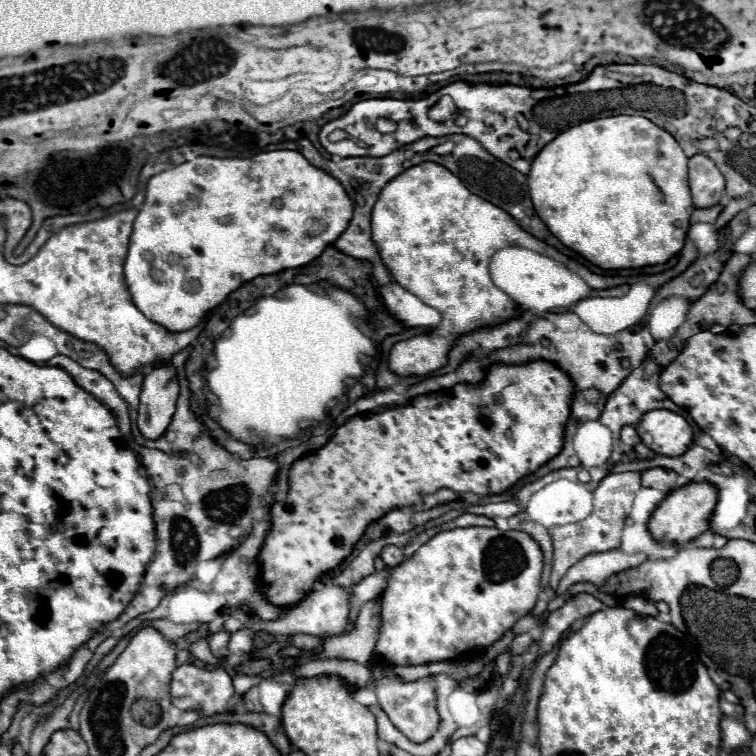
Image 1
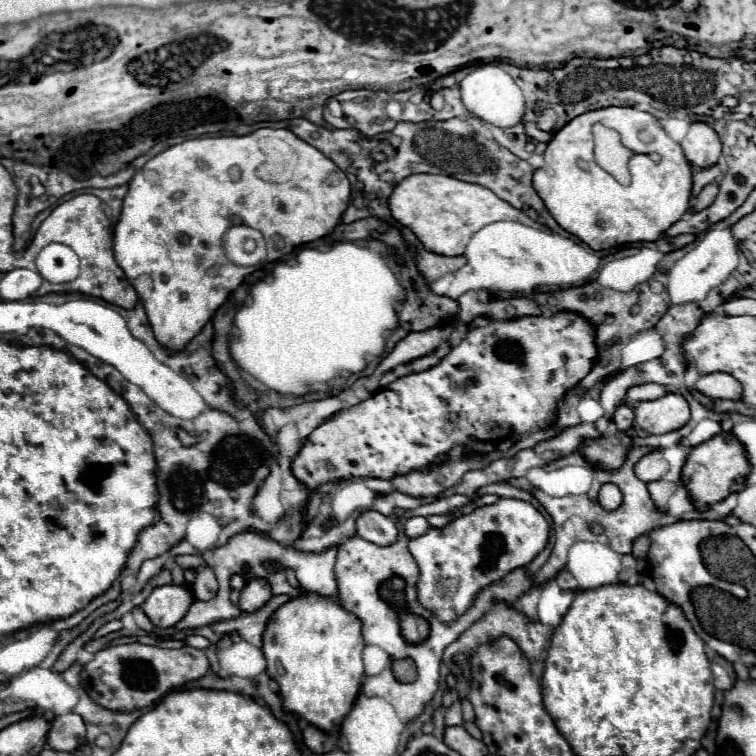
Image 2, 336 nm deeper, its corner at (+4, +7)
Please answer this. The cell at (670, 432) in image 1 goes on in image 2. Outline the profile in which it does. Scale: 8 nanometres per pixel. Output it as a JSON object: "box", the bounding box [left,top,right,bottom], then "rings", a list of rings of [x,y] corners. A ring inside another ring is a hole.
{"box":[634,393,690,435],"rings":[[[666,393],[666,397],[636,403],[634,415],[642,431],[648,435],[662,435],[684,427],[690,419],[690,407],[682,395]]]}

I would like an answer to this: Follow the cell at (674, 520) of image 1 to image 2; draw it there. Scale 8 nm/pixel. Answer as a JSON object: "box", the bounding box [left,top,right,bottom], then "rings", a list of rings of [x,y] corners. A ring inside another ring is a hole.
{"box":[682,433,750,511],"rings":[[[722,433],[722,435],[712,437],[708,443],[702,443],[690,451],[686,465],[682,469],[682,483],[684,483],[686,491],[690,493],[694,507],[698,511],[706,511],[714,503],[724,501],[730,493],[742,491],[748,469],[750,469],[750,465],[746,461],[742,445],[738,445],[738,441],[728,439],[728,435]]]}

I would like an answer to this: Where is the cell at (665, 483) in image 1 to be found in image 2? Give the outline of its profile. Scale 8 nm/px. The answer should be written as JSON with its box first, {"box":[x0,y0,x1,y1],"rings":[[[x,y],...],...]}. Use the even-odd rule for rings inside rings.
{"box":[634,451,670,483],"rings":[[[652,451],[652,453],[644,455],[644,457],[636,463],[636,467],[634,467],[636,477],[638,477],[640,481],[644,481],[644,483],[658,481],[668,469],[670,469],[670,465],[668,465],[668,461],[662,457],[660,451]]]}

